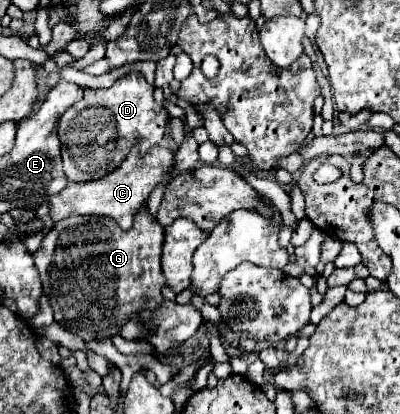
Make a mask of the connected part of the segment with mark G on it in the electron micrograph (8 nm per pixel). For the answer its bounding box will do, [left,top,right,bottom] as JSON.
[34,209,164,341]

